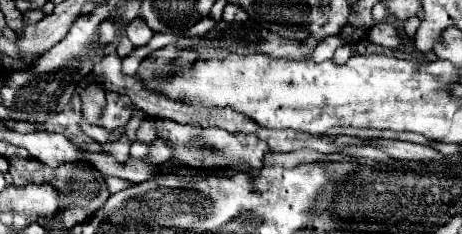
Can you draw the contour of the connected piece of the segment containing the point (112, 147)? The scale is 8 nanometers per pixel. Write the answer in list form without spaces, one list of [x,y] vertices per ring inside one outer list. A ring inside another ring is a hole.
[[[122,133],[118,141],[113,143],[105,143],[103,149],[113,155],[117,162],[124,163],[130,154],[130,146],[127,136]]]

